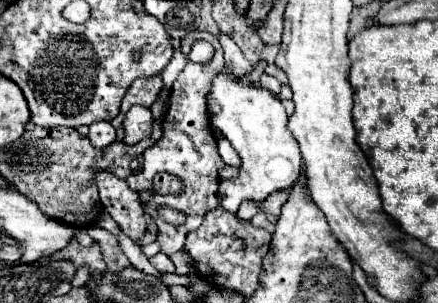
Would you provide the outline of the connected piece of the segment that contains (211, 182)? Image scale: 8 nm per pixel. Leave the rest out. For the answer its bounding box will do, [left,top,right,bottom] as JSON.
[126,31,226,255]

